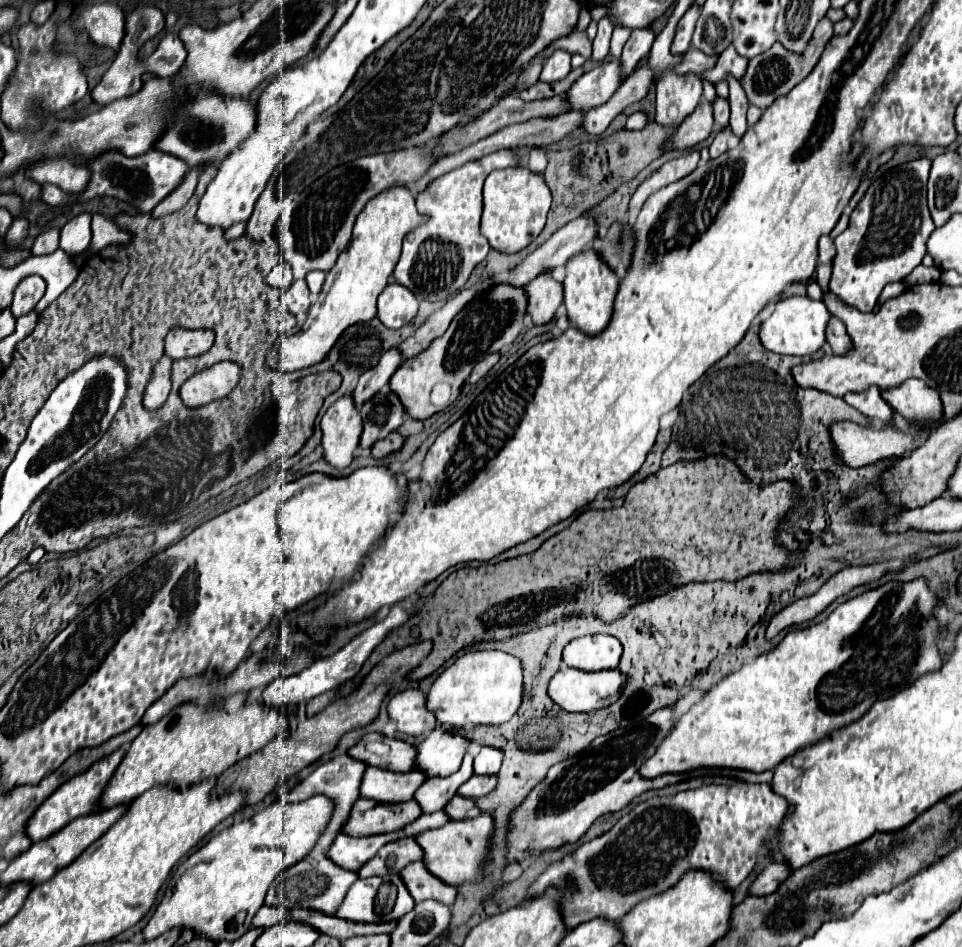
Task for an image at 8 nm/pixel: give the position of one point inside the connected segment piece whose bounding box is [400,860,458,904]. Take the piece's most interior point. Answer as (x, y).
(421, 883)

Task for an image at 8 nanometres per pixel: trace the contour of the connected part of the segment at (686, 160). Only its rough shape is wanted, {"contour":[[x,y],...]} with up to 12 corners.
{"contour":[[694,150],[666,162],[630,198],[630,224],[660,188],[684,178],[698,166]]}

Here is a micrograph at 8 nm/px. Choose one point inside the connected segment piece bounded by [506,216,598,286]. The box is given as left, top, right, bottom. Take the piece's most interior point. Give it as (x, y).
(574, 237)

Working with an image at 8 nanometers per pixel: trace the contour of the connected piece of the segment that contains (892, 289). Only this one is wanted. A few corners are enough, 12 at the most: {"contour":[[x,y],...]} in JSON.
{"contour":[[894,282],[882,290],[878,304],[904,292],[902,282]]}

